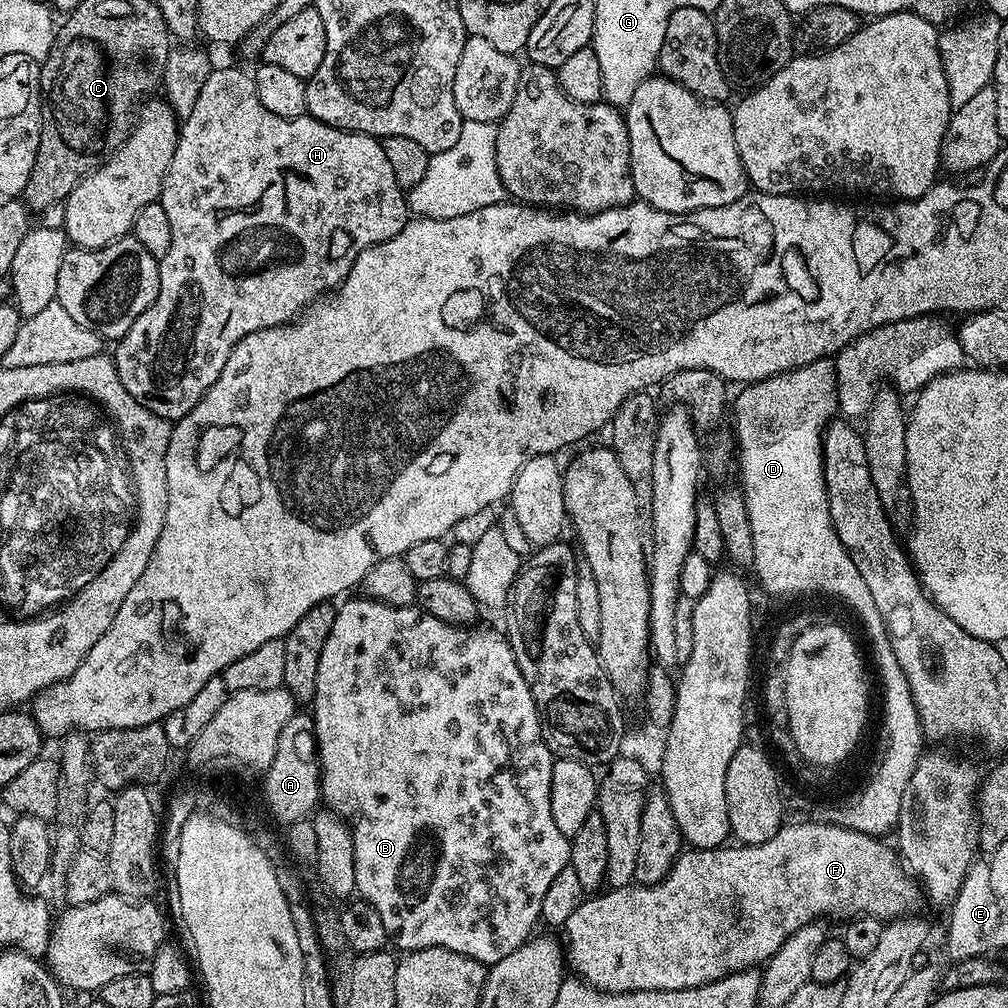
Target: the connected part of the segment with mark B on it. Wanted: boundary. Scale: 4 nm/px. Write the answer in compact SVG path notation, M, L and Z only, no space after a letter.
M359 598L360 600L345 599L337 607L334 626L330 626L330 638L326 638L326 646L322 646L322 658L318 662L318 686L316 687L316 697L310 702L310 715L314 722L316 731L316 755L320 757L320 794L323 803L331 811L344 817L348 824L348 829L352 831L352 841L354 842L354 878L356 879L356 892L363 899L369 900L378 910L378 915L382 918L382 926L386 926L391 943L397 944L404 952L413 952L423 948L445 948L454 950L458 954L466 954L474 958L480 964L491 966L502 962L506 954L514 954L518 946L522 946L533 935L535 924L541 923L540 911L542 910L542 898L546 894L546 889L550 882L554 882L554 877L569 867L571 858L571 846L569 837L558 830L554 823L554 814L550 814L550 774L552 773L553 755L546 746L542 738L540 729L540 715L536 709L536 703L532 697L532 685L522 678L522 670L518 670L518 662L514 658L514 650L508 645L507 635L503 631L495 632L492 628L480 628L481 626L457 626L447 624L438 618L434 618L428 612L420 611L419 607L395 608L389 604L381 604L378 600Z

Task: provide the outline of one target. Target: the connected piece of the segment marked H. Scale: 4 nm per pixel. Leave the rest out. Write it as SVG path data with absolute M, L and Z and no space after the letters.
M220 66L213 67L210 78L206 78L206 86L202 86L202 94L198 94L198 102L194 102L194 110L190 110L190 114L183 117L180 124L180 137L174 150L174 158L170 158L170 170L166 170L166 178L158 202L162 206L162 210L166 210L166 214L170 217L170 250L166 250L166 254L159 257L158 260L160 266L158 294L154 303L136 319L134 326L130 326L127 334L120 337L115 345L115 348L117 348L116 352L114 351L114 359L118 370L118 378L122 378L122 386L126 386L130 398L134 398L134 402L146 406L146 410L158 414L169 422L182 419L186 414L190 414L190 410L194 410L194 406L198 406L198 402L204 397L206 390L210 390L210 386L214 386L214 382L218 382L218 374L222 374L222 366L226 366L226 358L230 358L233 346L238 342L242 342L242 338L246 338L246 334L254 334L263 328L276 328L280 324L287 324L295 320L312 301L319 300L321 296L340 287L340 284L346 278L346 274L350 274L358 254L362 254L362 250L394 238L394 234L398 234L398 230L402 230L402 226L408 223L410 219L410 209L405 189L398 186L398 178L394 178L394 170L390 166L390 161L386 158L386 150L382 150L380 140L377 137L367 136L361 132L345 132L342 128L324 124L321 120L316 120L313 116L307 114L298 118L278 118L278 114L270 114L270 110L266 110L266 106L262 106L262 102L258 98L255 79L249 73L247 76L240 68L220 68Z

